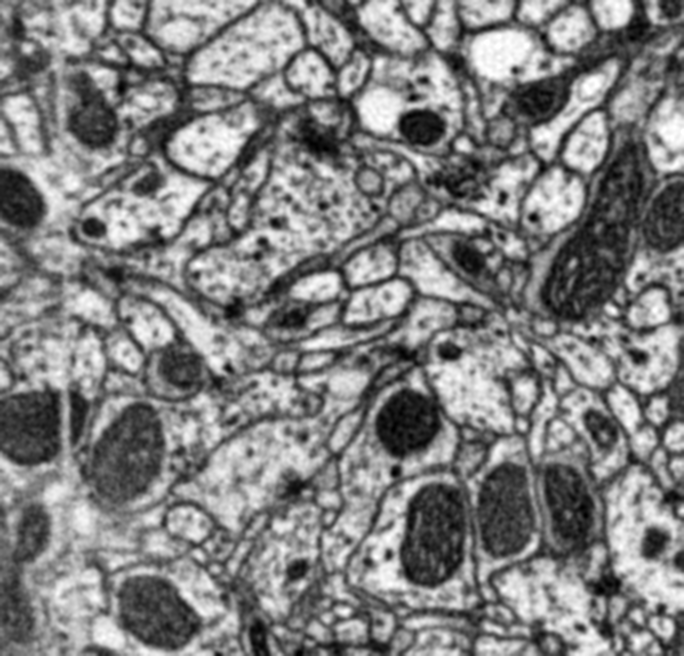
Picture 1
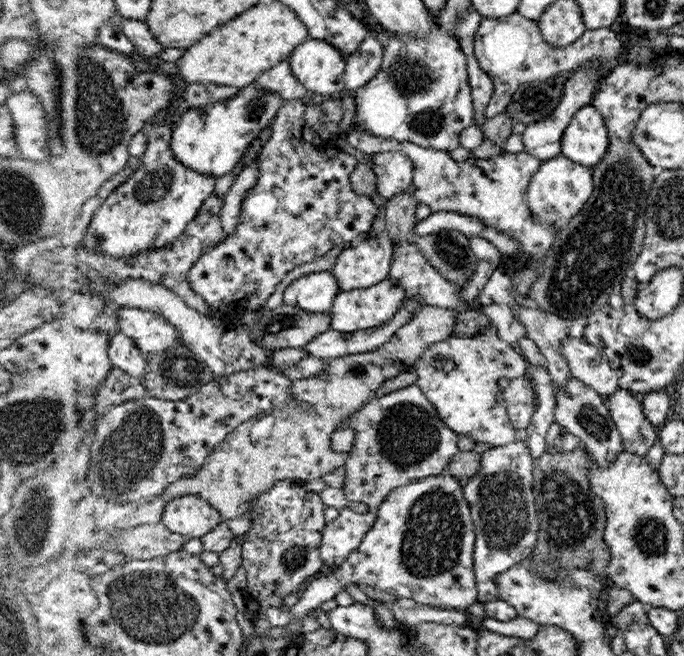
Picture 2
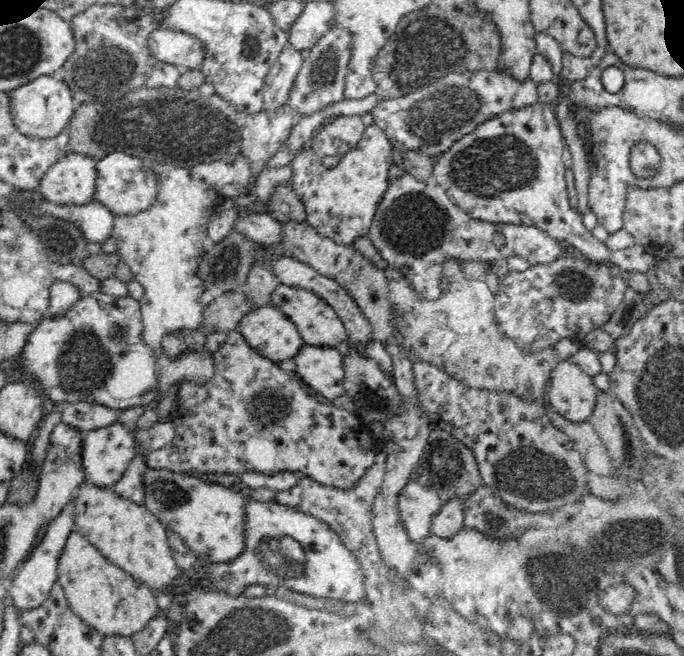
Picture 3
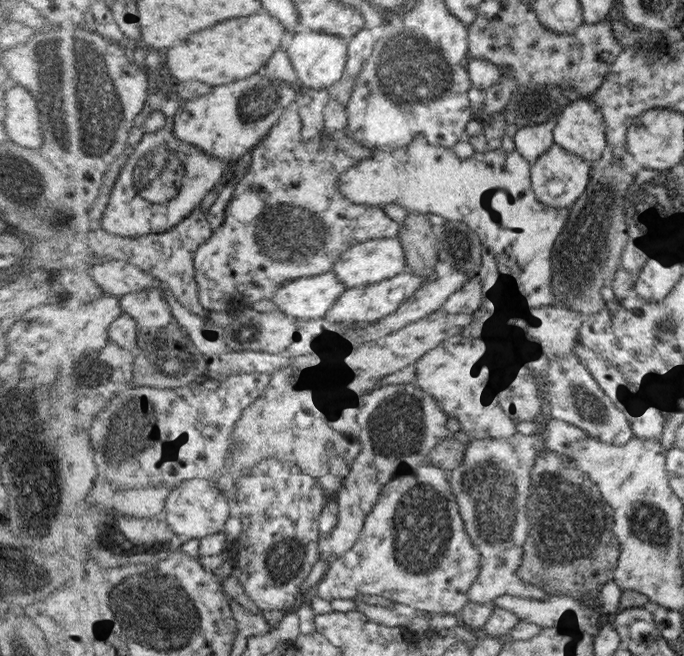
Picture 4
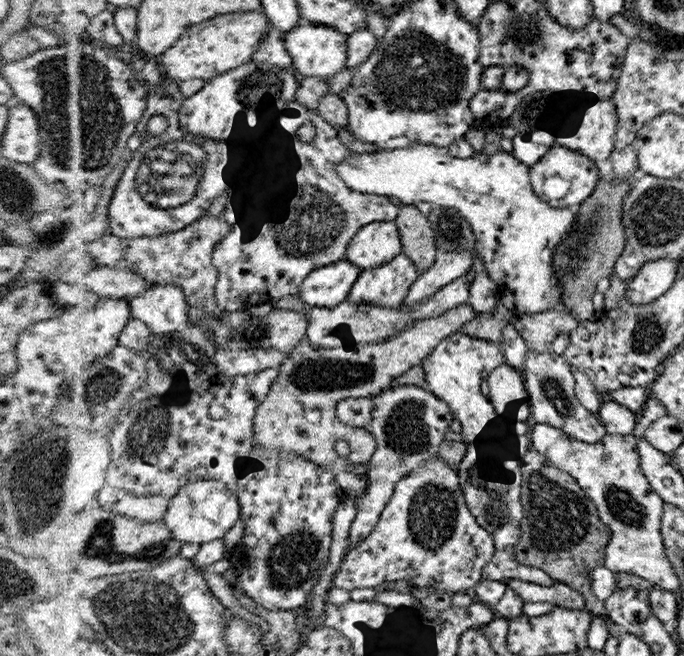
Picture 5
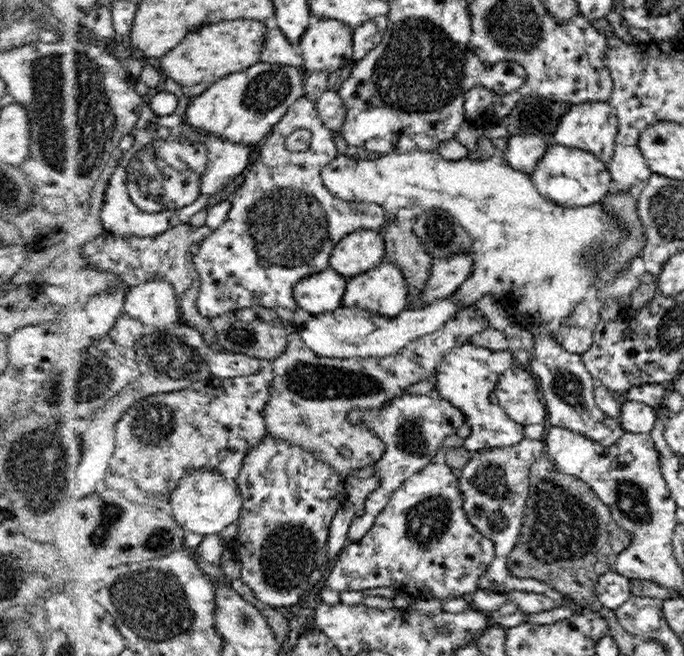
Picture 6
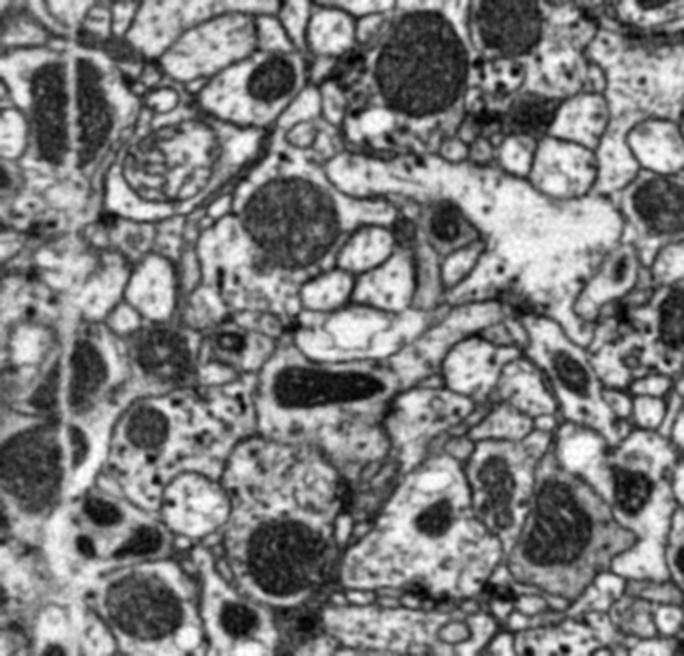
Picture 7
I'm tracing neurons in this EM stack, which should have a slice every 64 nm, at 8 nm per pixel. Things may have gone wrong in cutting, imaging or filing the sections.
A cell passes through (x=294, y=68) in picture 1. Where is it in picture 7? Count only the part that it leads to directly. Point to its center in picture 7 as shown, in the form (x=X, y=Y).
(x=333, y=31)

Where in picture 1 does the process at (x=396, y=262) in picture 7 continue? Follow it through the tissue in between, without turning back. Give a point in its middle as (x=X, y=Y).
(x=371, y=305)

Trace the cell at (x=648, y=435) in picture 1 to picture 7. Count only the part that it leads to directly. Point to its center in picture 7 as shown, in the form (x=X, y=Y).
(x=646, y=412)

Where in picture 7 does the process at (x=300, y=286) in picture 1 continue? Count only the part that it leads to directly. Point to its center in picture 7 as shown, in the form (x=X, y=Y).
(x=334, y=289)

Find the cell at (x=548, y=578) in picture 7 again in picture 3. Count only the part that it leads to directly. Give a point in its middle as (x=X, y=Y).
(x=449, y=33)

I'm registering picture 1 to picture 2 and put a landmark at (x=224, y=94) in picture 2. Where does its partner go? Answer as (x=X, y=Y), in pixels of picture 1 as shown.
(x=224, y=96)

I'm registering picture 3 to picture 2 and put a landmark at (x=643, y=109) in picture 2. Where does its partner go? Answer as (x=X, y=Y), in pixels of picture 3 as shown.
(x=22, y=137)

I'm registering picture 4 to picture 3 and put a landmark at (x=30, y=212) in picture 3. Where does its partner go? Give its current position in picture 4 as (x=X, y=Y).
(x=571, y=82)

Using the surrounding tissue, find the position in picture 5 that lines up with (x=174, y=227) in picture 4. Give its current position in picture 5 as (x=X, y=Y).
(x=187, y=229)

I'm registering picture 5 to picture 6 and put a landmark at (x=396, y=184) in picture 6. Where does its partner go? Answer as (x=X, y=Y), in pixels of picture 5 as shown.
(x=408, y=177)

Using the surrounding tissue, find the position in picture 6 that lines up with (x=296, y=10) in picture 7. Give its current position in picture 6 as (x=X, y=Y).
(x=294, y=18)

